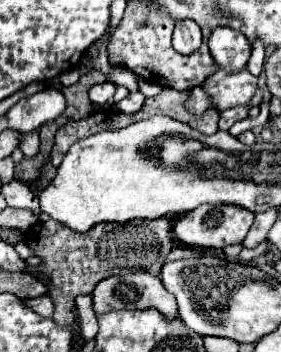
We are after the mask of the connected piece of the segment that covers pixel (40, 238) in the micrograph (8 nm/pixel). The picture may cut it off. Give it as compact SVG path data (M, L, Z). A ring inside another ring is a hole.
M168 217L152 219L152 221L126 221L124 225L94 225L88 229L88 233L76 233L62 225L62 255L58 257L56 251L52 255L46 255L48 245L56 247L56 243L46 241L46 237L52 237L52 233L46 233L46 225L52 223L36 223L26 233L26 243L34 251L36 257L40 257L40 265L28 267L23 270L38 277L44 275L50 279L48 283L48 297L54 303L54 315L52 319L58 325L68 325L74 321L74 299L78 295L90 295L94 287L112 275L130 275L134 271L148 271L152 275L160 275L162 265L166 263L166 255L172 251L172 225Z

